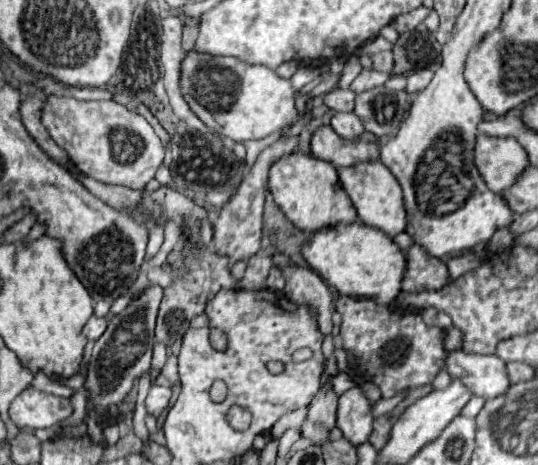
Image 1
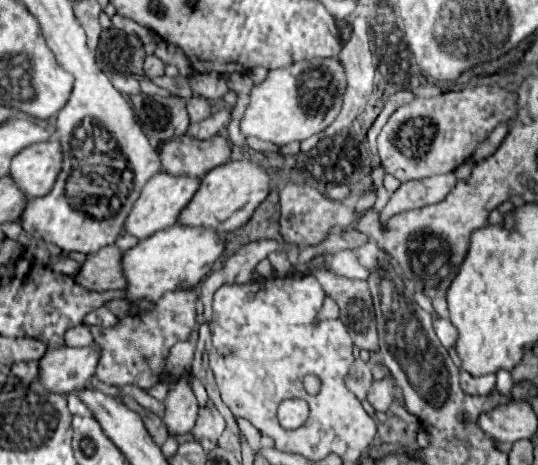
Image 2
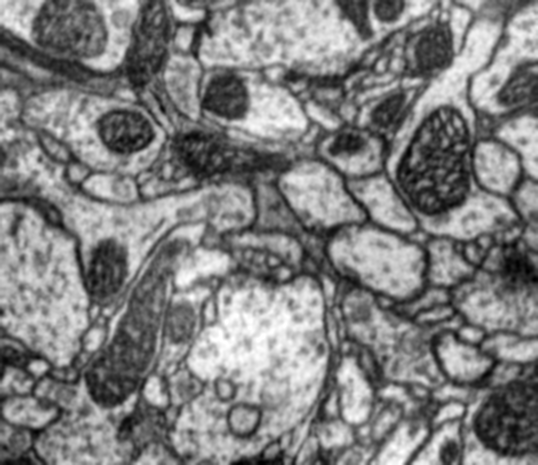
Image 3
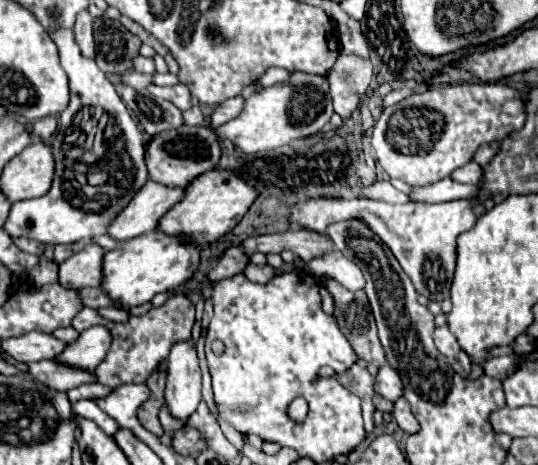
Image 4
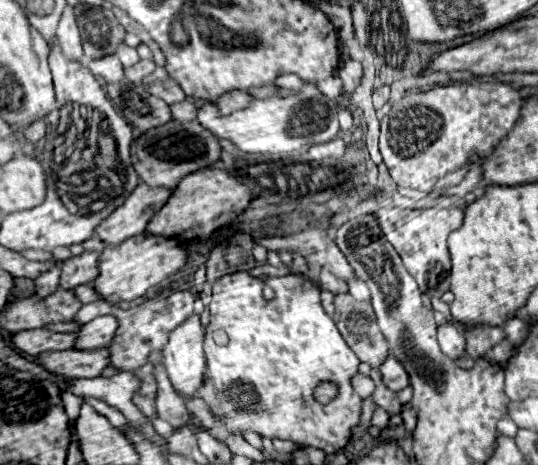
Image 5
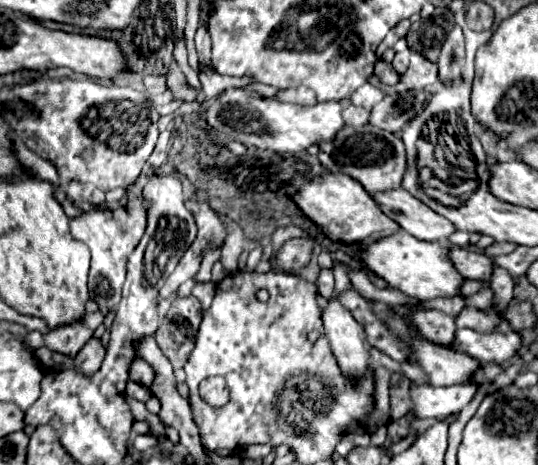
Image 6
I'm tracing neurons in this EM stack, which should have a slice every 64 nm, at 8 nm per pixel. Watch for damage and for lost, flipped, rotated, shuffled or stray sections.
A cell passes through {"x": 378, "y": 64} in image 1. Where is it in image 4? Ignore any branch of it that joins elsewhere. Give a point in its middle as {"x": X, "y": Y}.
{"x": 140, "y": 65}

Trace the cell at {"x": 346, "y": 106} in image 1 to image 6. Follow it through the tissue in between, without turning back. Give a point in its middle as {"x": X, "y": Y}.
{"x": 354, "y": 115}

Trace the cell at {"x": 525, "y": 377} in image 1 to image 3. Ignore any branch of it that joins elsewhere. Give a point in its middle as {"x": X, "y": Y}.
{"x": 503, "y": 374}

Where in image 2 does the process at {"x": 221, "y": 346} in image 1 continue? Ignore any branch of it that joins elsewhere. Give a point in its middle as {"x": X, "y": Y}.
{"x": 329, "y": 311}

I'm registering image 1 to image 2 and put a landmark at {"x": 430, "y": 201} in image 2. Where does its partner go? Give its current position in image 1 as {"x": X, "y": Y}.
{"x": 111, "y": 207}

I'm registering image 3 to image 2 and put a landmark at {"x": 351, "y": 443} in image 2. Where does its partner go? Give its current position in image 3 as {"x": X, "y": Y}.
{"x": 189, "y": 451}

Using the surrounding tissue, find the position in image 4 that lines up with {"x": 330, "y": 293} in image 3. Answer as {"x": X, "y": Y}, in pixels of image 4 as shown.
{"x": 205, "y": 296}

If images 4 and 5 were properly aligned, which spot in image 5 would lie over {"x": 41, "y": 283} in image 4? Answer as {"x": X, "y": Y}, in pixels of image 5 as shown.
{"x": 45, "y": 285}

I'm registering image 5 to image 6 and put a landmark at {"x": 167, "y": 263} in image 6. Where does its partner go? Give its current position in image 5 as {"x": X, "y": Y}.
{"x": 366, "y": 264}

